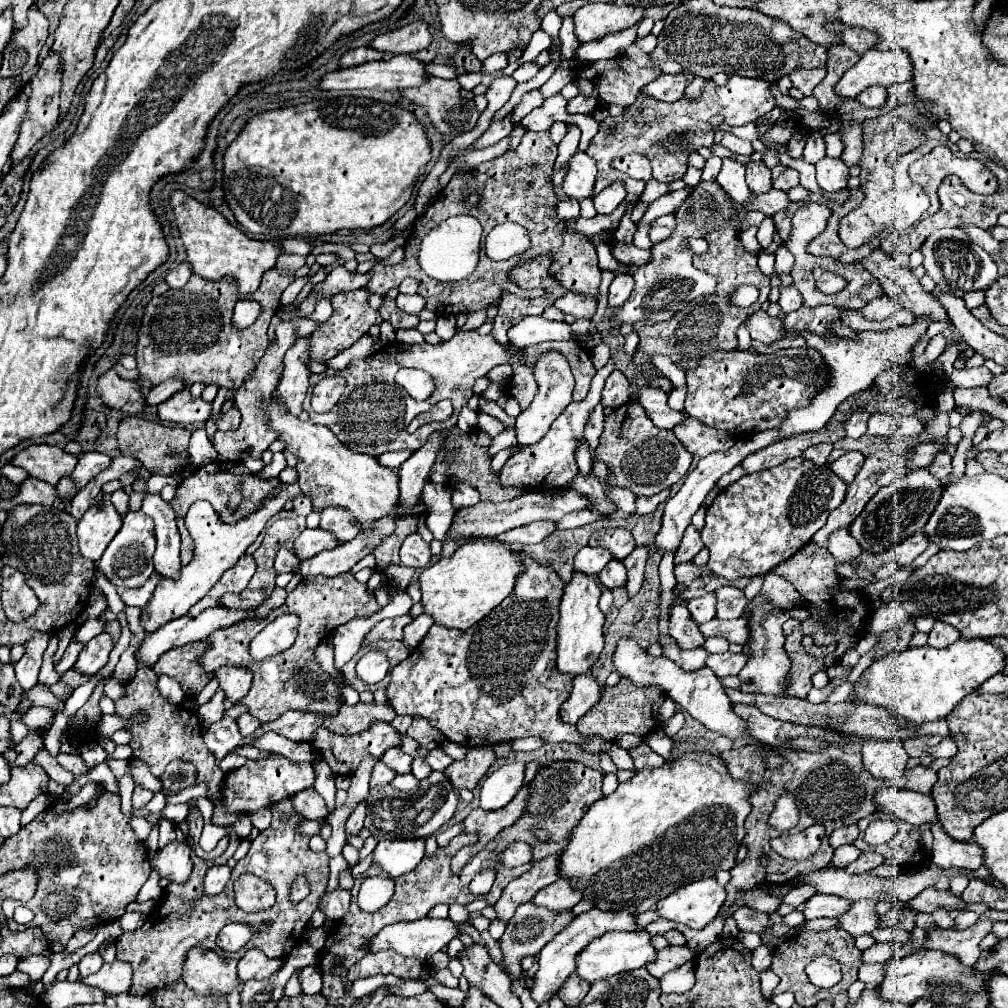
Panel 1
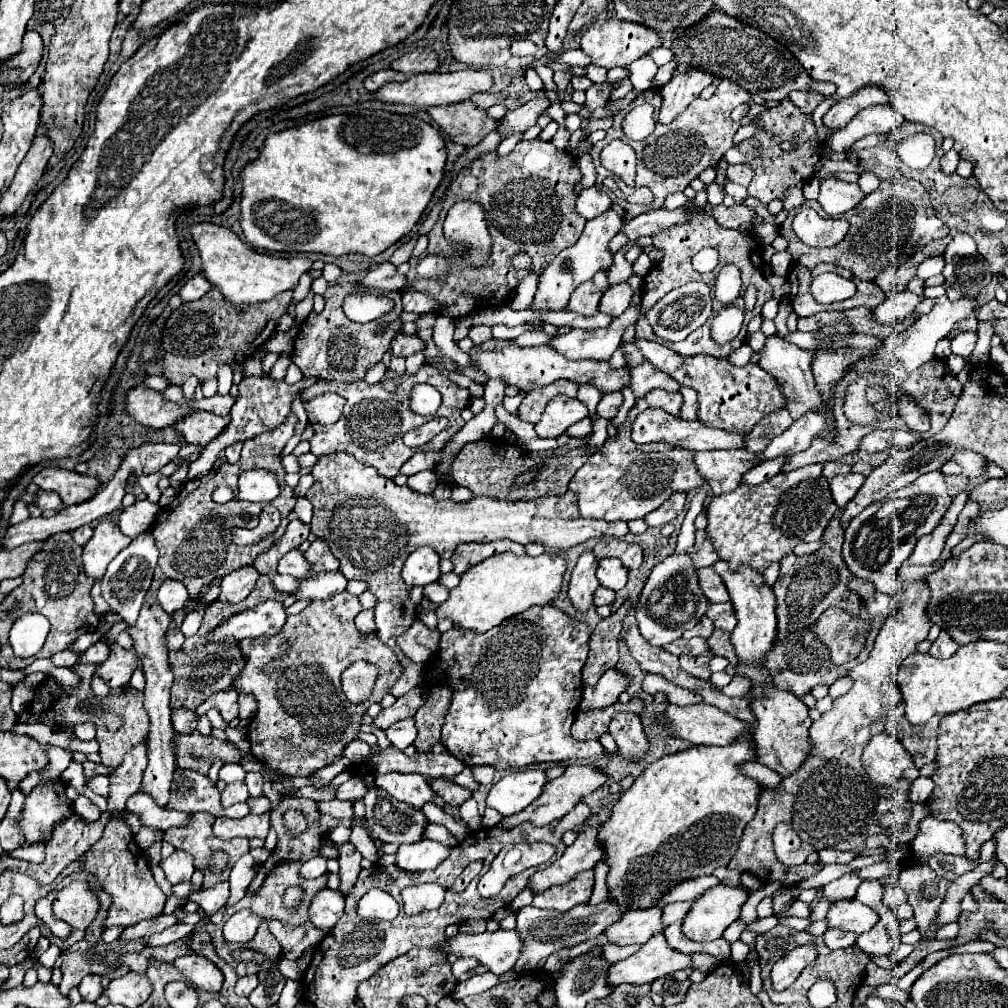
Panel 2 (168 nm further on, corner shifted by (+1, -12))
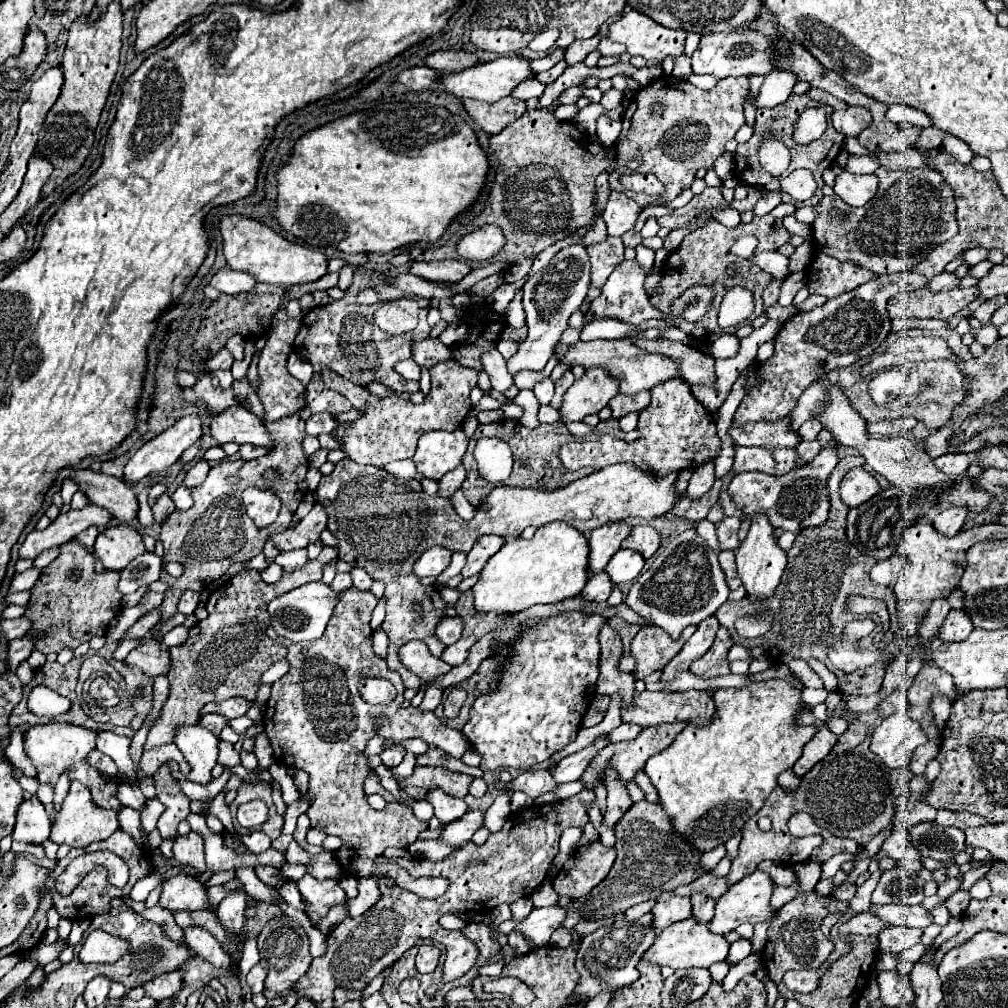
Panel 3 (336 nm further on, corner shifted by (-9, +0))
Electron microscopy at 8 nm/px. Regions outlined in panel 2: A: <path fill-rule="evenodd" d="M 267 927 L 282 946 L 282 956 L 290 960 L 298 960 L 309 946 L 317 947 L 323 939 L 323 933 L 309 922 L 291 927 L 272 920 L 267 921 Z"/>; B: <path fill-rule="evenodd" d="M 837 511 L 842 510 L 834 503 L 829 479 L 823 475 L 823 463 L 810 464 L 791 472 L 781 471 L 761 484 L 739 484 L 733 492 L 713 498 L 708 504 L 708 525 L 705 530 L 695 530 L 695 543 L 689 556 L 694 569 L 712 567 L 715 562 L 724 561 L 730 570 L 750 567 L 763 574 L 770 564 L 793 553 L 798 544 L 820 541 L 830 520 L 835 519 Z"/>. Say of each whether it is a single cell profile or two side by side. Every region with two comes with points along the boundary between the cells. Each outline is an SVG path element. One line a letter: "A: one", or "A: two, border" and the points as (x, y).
A: one
B: two, border (706, 529), (706, 537), (715, 549), (719, 560)

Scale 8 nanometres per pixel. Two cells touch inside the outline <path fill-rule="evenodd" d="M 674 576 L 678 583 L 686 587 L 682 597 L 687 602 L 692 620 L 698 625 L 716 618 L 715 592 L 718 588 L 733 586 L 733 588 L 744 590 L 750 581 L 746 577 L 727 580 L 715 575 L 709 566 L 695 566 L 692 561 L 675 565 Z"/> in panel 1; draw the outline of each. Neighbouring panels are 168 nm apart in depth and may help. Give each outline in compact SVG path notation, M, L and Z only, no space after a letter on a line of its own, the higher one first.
M692 561L675 565L674 576L678 583L684 584L686 587L686 591L682 594L686 602L715 593L718 588L723 586L733 586L733 588L744 590L750 581L746 577L727 580L727 578L715 575L709 566L695 566Z
M715 593L707 594L700 598L687 601L687 608L695 623L704 624L716 618L716 596Z

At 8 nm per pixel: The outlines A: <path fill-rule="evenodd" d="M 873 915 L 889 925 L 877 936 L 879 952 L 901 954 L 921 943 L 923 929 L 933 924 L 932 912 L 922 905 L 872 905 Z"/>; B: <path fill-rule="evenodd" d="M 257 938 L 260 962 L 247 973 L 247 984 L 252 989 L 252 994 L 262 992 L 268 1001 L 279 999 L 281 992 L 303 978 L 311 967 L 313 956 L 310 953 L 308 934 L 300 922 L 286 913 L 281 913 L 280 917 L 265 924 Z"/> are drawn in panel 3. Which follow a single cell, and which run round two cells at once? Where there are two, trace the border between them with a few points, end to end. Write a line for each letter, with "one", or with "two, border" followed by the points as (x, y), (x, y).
A: two, border (889, 925), (901, 924), (922, 929)
B: two, border (259, 963), (266, 973), (263, 992)

